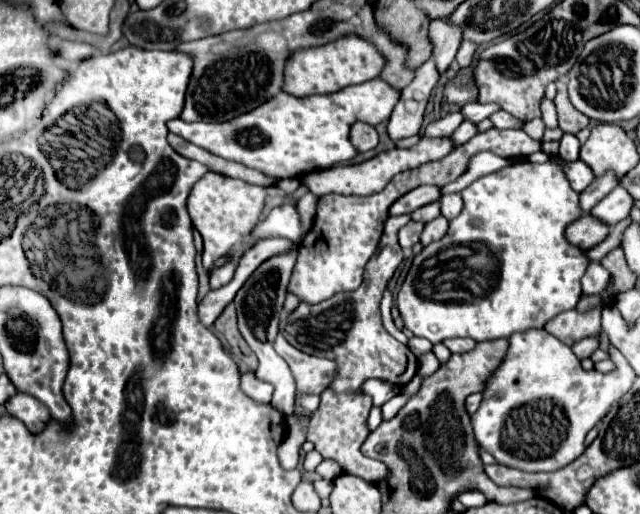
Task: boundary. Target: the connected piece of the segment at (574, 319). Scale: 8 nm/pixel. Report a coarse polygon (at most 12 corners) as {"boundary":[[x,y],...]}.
{"boundary":[[571,308],[545,330],[563,344],[601,332],[601,310]]}

